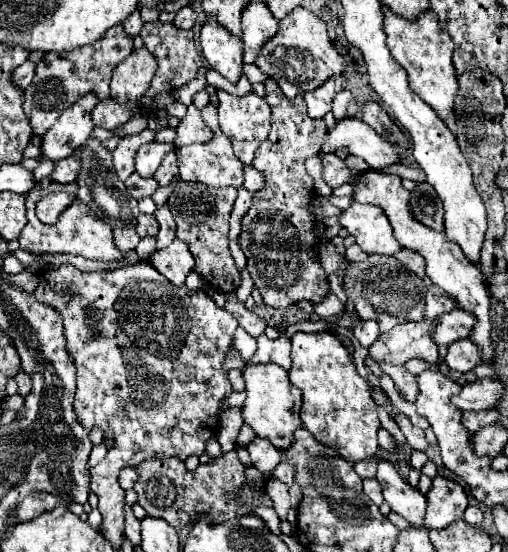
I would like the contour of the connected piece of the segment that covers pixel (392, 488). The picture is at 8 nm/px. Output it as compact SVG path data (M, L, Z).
M378 460L376 480L382 486L384 500L390 504L390 508L404 516L410 524L422 526L424 512L426 512L426 496L412 488L396 470L396 466L390 460Z

